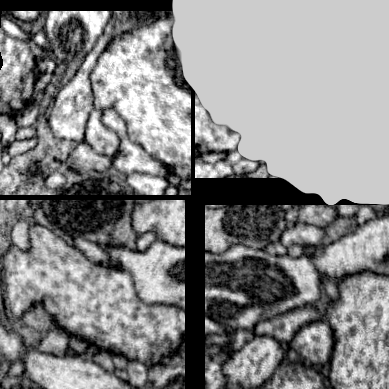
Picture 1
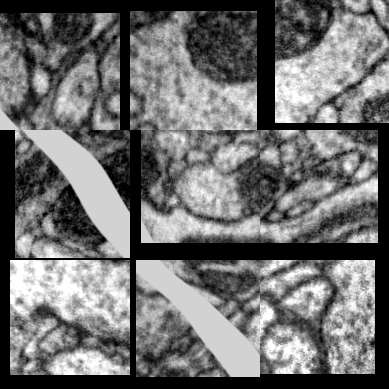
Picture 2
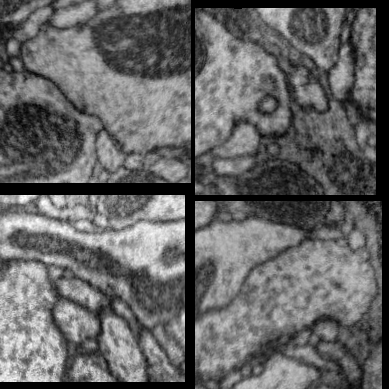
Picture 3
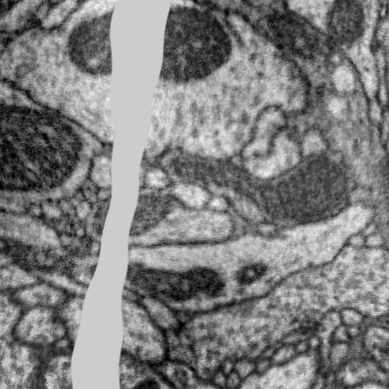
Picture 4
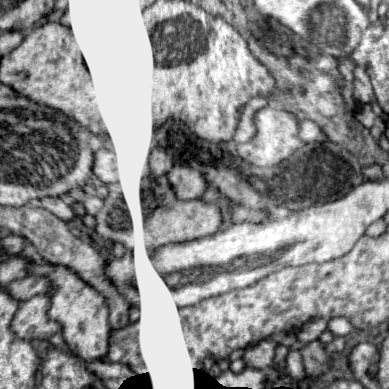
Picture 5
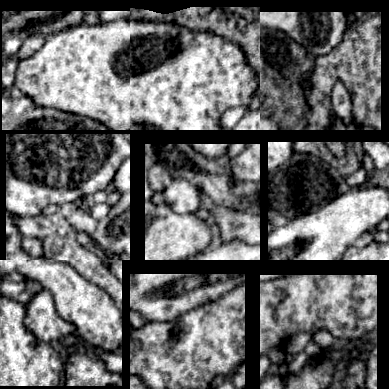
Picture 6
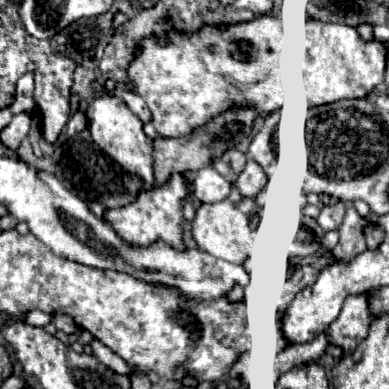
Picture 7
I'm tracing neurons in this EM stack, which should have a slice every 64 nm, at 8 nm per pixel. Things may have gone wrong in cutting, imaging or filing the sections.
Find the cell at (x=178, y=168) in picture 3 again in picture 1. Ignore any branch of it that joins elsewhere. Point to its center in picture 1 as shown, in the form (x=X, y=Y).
(x=205, y=173)

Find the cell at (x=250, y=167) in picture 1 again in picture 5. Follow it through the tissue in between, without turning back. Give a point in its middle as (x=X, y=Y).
(x=160, y=163)

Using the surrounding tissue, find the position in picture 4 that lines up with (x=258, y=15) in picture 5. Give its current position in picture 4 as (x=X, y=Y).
(x=287, y=17)

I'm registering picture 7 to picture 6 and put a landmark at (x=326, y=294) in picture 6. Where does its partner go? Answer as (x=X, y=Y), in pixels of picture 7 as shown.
(x=39, y=281)

